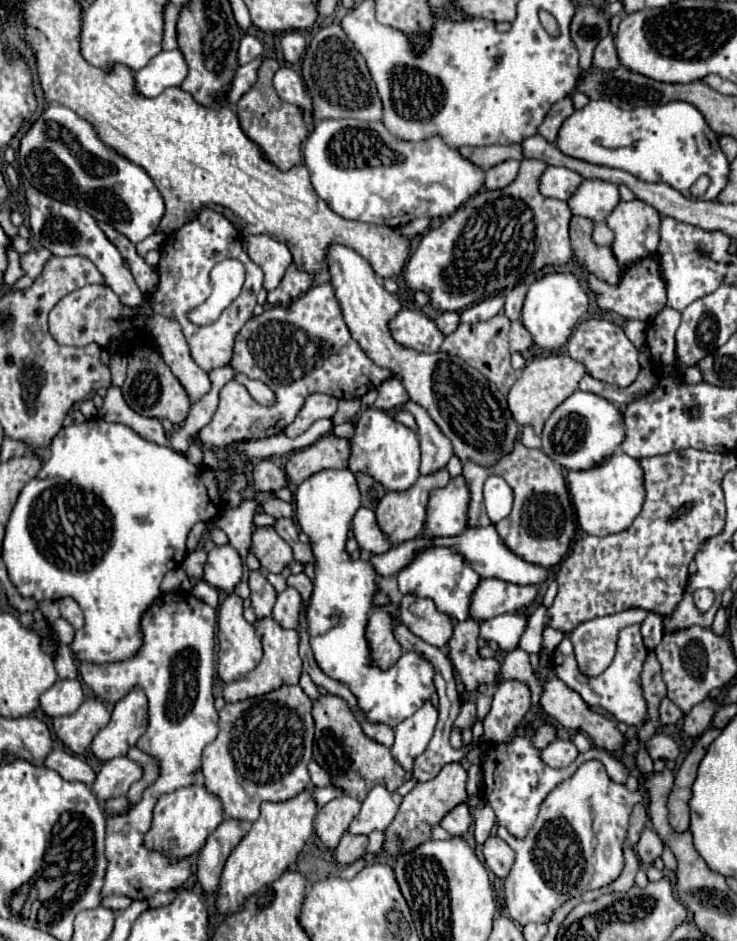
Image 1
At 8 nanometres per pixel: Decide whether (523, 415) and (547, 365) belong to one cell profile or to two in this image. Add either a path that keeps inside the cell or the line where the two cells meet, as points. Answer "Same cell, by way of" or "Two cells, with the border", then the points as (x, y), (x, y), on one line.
Same cell, by way of (534, 392)

